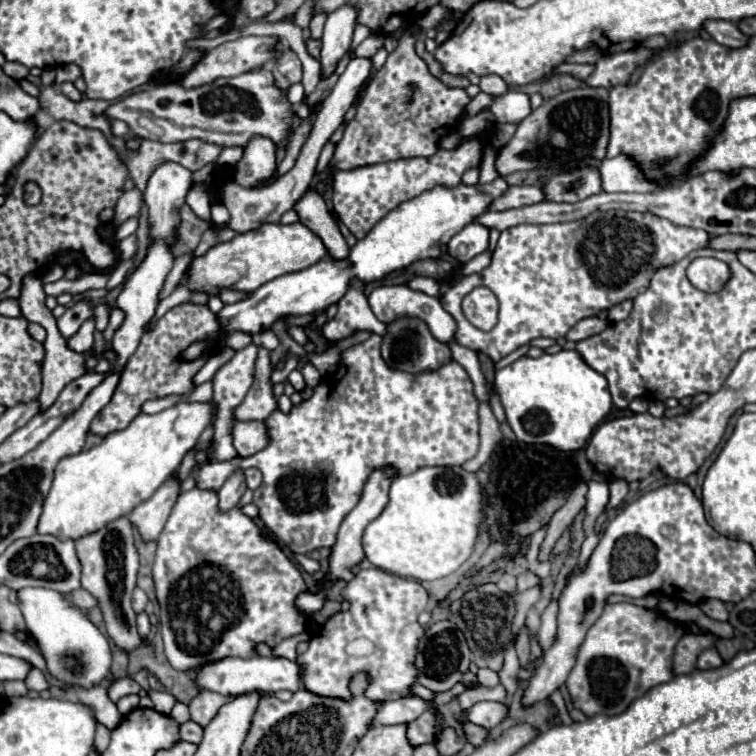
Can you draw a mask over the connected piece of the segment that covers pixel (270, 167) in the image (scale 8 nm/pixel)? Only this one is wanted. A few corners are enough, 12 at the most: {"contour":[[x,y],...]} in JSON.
{"contour":[[254,135],[234,165],[234,181],[260,185],[276,169],[274,141]]}

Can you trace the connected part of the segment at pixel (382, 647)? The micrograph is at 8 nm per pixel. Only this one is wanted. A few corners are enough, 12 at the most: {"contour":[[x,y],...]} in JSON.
{"contour":[[364,569],[360,599],[332,615],[296,661],[304,687],[350,697],[408,695],[418,581]]}

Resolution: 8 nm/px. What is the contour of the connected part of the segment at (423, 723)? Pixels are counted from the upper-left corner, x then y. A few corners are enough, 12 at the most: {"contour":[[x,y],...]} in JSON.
{"contour":[[434,709],[408,725],[408,741],[434,741]]}

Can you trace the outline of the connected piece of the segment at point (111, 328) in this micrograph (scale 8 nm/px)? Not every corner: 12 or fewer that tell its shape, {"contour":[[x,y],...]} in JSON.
{"contour":[[112,309],[110,323],[104,331],[106,343],[124,319],[120,309]]}

